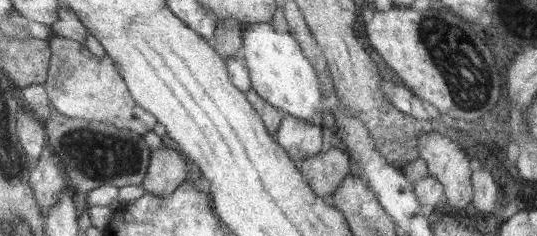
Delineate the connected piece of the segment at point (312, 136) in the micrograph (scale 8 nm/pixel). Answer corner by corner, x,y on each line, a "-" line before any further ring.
286,115
276,141
290,151
294,161
316,157
324,147
324,127
318,121
302,121
294,115

